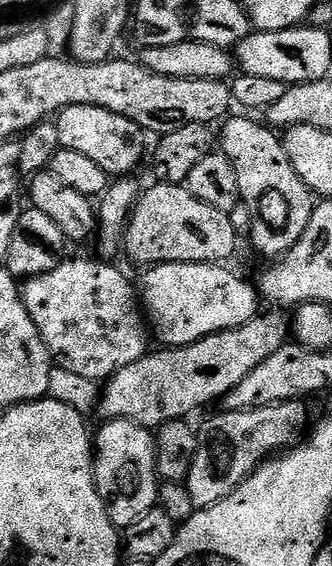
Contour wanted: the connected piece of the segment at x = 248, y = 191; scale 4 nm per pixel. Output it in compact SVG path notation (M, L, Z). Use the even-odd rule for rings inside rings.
M227 117L221 123L220 152L232 164L239 199L252 216L248 241L266 260L277 260L298 242L308 226L316 202L304 180L296 176L296 168L292 168L292 160L288 160L288 152L282 147L282 138L274 135L277 133L261 121L234 117Z

